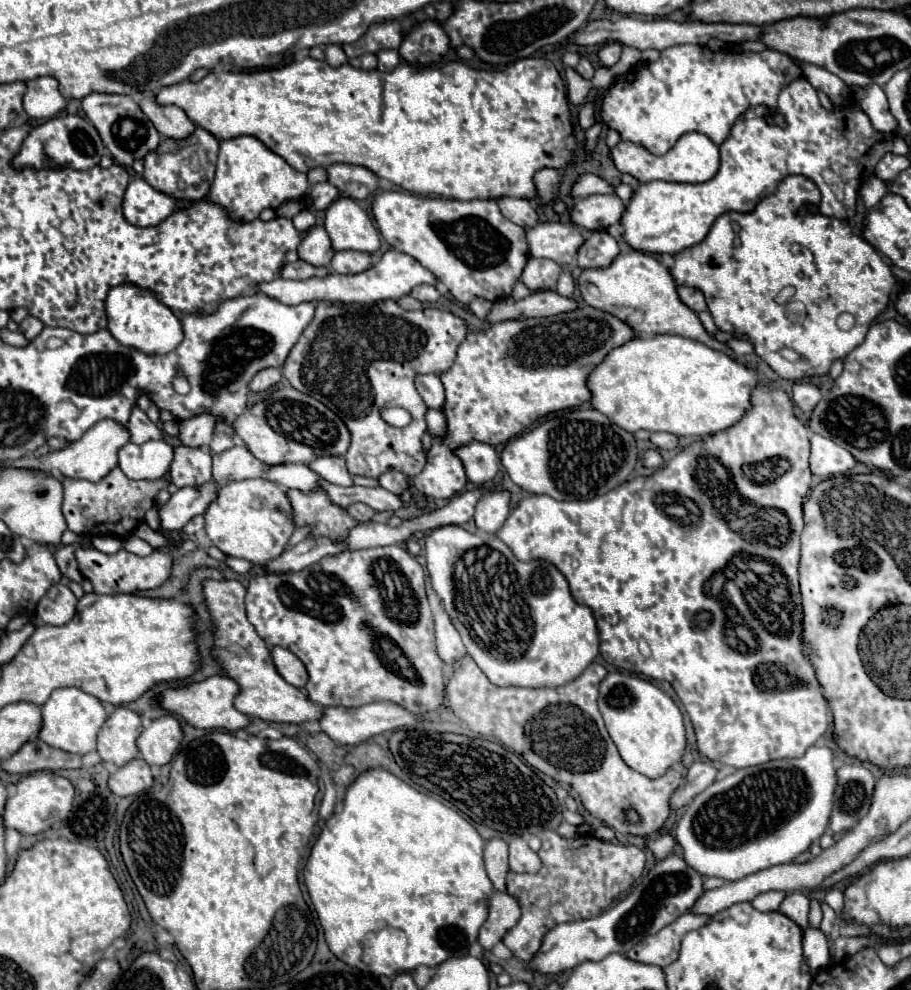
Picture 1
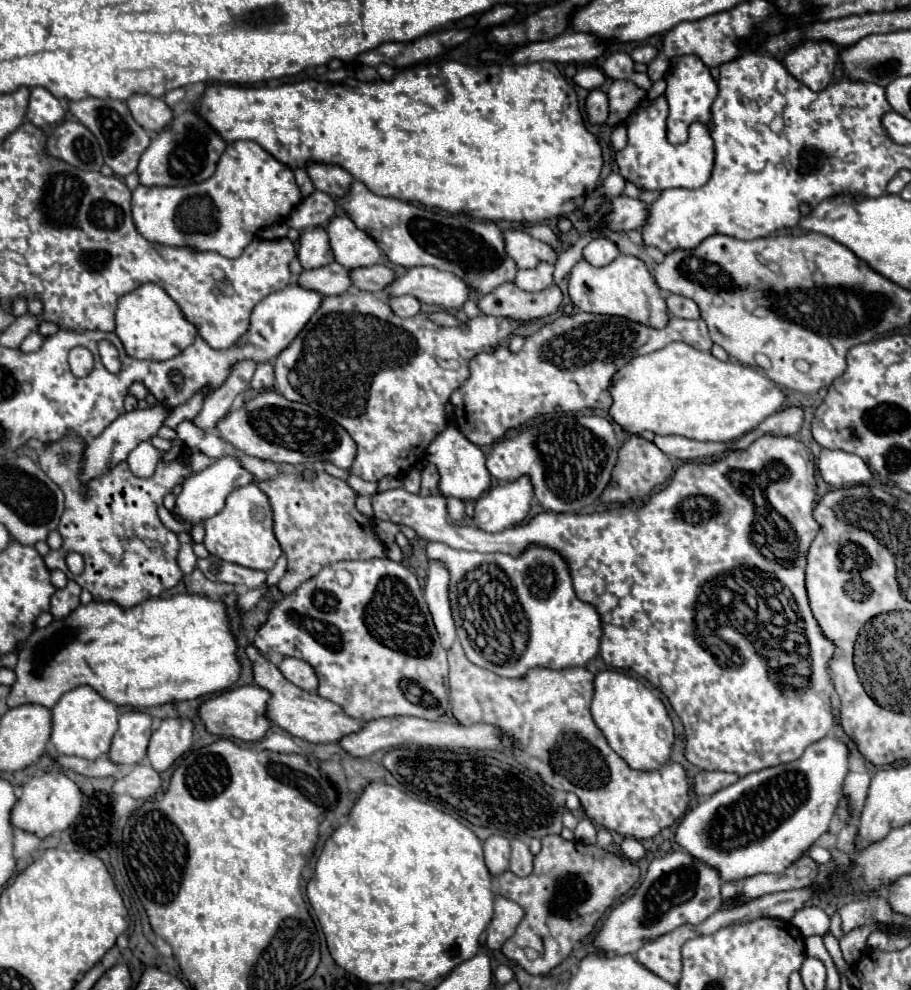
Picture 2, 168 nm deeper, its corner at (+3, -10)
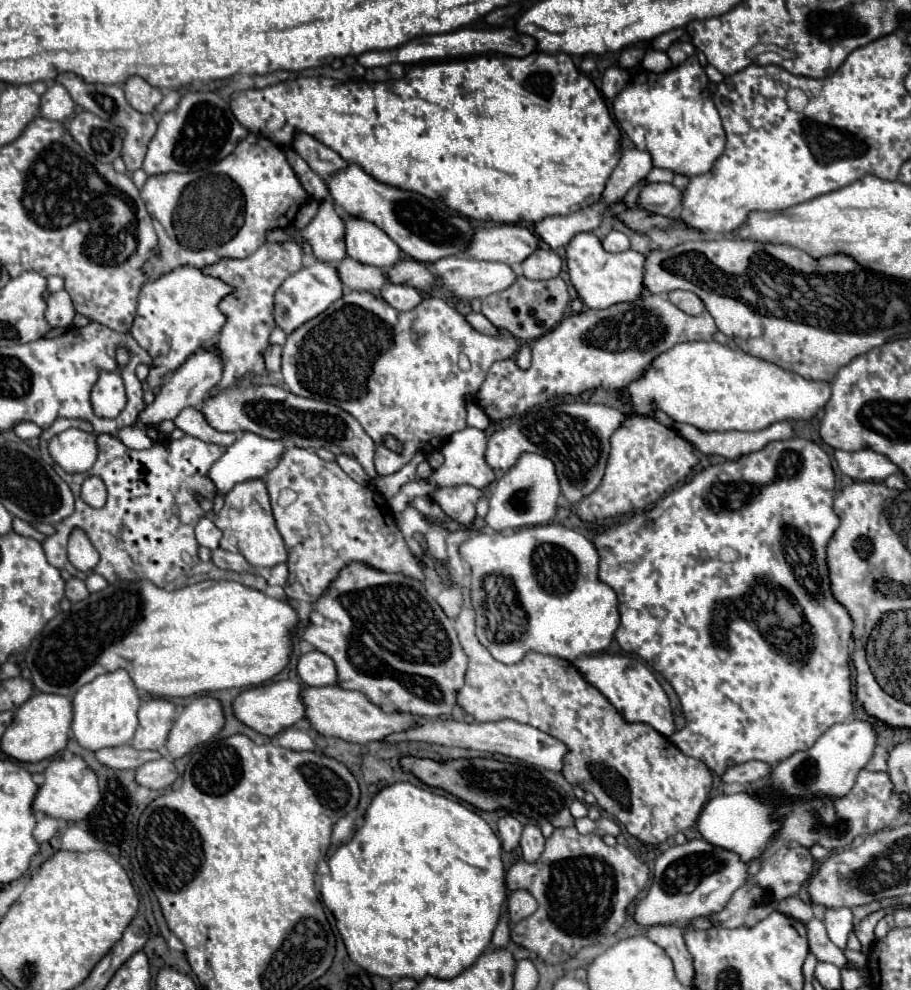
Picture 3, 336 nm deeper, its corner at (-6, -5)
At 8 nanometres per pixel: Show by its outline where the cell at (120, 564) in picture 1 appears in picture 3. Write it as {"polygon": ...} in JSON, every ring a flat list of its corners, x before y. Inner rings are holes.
{"polygon":[[59,417,39,437,41,457,57,471,57,475,71,487,75,495,75,513,55,523,55,533,41,541,47,561,57,569,67,569,73,577,85,579,85,573,77,571,67,559,67,537,71,529,81,527,101,555,101,561,95,565,95,573,103,575,109,583,147,579,163,587,169,581,187,575,189,569,199,563,199,543,193,529,197,521,205,517,205,511,197,503,195,495,203,495,209,501,213,501,217,495,217,487,209,479,209,469,225,453,225,447,183,435,177,441,155,441,151,449,135,451,125,447,113,435,99,435,99,457,93,469,89,469,89,473,69,475,59,469,47,451,49,439,69,427,91,431,89,421],[89,475,99,475,107,487,107,503,101,509,89,507,79,497,81,483]]}

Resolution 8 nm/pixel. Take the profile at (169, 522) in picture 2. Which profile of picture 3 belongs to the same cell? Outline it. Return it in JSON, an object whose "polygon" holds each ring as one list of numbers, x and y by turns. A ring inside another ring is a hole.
{"polygon":[[203,517,197,527,195,527,195,537,197,541,203,545,203,547,209,547,209,549,217,549,219,547,219,541,221,541,221,531,215,527,215,523,207,517]]}

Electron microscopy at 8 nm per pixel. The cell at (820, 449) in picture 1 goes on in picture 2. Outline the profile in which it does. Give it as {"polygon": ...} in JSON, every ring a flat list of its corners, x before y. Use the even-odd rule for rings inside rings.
{"polygon":[[822,448,818,460,818,474,822,480,834,488,846,488,856,484,868,484,872,480,872,474,862,458,840,452,840,450,828,450]]}

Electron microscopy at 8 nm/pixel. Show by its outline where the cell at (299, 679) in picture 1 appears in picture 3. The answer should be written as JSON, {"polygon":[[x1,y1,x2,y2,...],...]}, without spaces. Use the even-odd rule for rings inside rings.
{"polygon":[[311,651,299,657,297,673,309,687,321,687,321,685,335,685,337,683,337,671,335,663,329,655,321,651]]}

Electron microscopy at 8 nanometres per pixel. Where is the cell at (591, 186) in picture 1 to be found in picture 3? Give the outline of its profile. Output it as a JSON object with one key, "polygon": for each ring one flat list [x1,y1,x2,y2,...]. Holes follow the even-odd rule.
{"polygon":[[655,167,649,175,647,175,647,181,649,183,657,183,657,181,673,181,673,177,675,177,675,173,673,171,669,171,669,169,659,169,659,167]]}

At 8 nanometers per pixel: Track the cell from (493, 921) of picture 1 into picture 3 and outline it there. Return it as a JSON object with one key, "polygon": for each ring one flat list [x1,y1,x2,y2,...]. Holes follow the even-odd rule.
{"polygon":[[513,891,509,897,509,917,513,917,513,923,529,917,535,913,537,901,529,891]]}

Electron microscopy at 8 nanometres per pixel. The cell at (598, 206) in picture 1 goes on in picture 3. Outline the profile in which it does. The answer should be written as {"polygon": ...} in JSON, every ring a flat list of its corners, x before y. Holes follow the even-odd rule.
{"polygon":[[649,183,643,187,637,205,659,215,671,215,681,209,681,195,683,191,673,183]]}

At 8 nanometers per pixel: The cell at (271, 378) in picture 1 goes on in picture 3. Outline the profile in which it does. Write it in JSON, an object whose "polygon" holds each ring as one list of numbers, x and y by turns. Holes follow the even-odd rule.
{"polygon":[[269,345,269,349,265,351,265,363,267,363,267,371,279,371,281,369,281,345]]}

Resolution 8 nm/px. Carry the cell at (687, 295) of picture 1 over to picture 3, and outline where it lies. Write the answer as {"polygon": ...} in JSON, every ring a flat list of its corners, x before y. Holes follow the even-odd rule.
{"polygon":[[671,291,667,297,669,301,673,301,673,305,677,305,681,311,689,315,701,315,705,311,703,301,691,291]]}

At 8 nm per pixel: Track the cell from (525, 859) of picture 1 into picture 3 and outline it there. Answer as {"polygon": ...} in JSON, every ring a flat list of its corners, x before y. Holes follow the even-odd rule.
{"polygon":[[525,825,521,835,521,849,525,861,537,861,541,857,545,847,545,837,541,835,541,829,537,825]]}

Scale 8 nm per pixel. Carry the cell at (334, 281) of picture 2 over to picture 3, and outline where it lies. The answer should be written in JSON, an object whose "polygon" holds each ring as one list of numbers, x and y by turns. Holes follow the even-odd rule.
{"polygon":[[345,257,339,265,337,271,341,273,341,281,345,287,355,289,355,291,369,291,377,293,389,279,387,273,379,267,363,265,351,257]]}

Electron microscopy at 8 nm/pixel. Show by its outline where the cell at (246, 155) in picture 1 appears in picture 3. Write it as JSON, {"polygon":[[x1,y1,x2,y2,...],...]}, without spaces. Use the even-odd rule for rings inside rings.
{"polygon":[[249,135,235,147,231,155,227,155,223,161,215,163,207,171,151,175,141,189,141,197,147,205,155,233,159,237,155,247,157,257,149,257,143,263,143,273,147,275,147,281,155,281,181,265,193,265,201,269,221,259,245,259,267,241,267,231,289,227,299,207,307,203,307,193,301,187,295,171,287,163,283,151,265,137,259,137,257,141,257,135]]}

